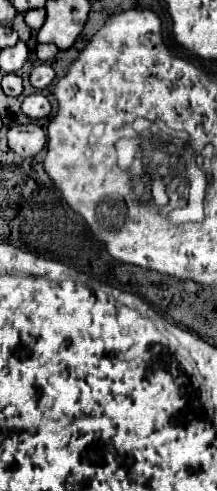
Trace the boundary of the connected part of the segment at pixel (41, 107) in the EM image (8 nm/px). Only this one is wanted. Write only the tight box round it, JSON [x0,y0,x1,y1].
[22,92,52,120]

